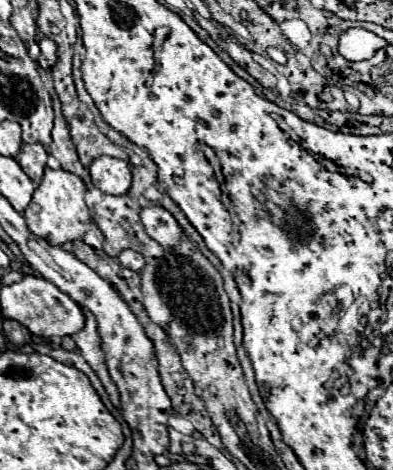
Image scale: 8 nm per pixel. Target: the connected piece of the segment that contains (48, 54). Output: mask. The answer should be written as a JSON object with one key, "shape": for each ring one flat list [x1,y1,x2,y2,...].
{"shape":[[41,37,39,41,39,47,41,47,41,55,39,55,39,65,45,69,45,71,49,71,55,63,57,63,57,43,53,41,53,39,49,39,49,37]]}

